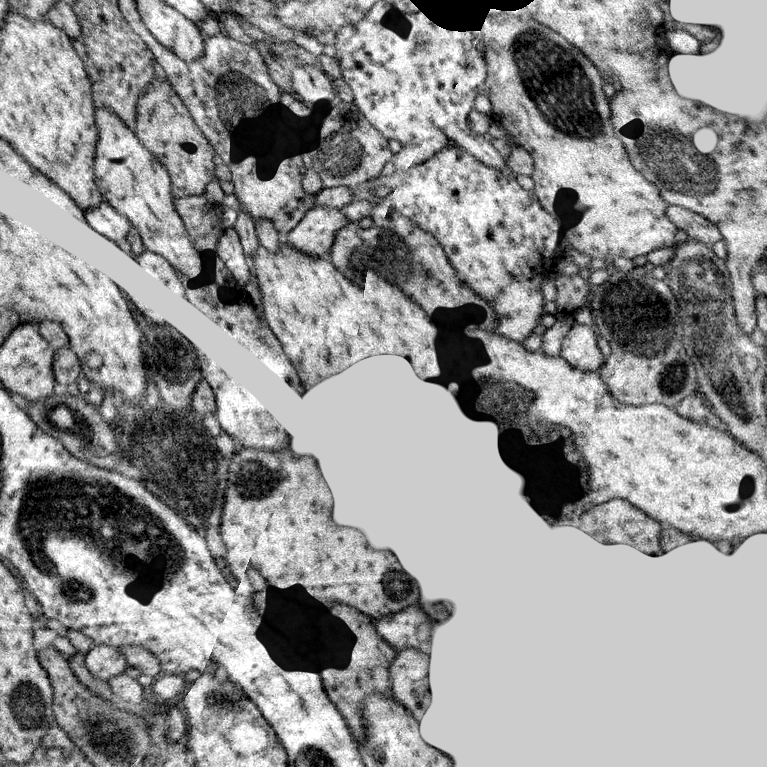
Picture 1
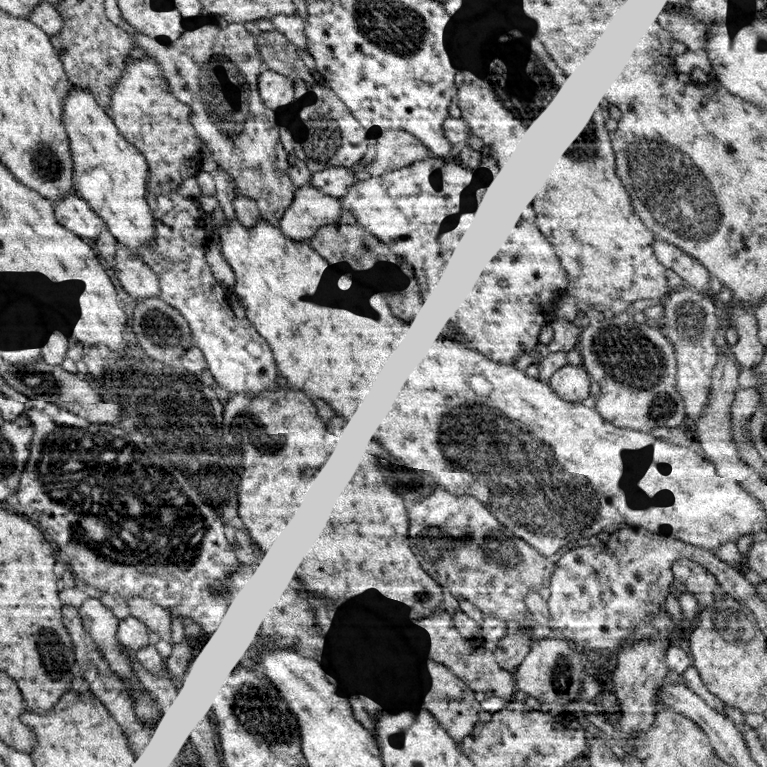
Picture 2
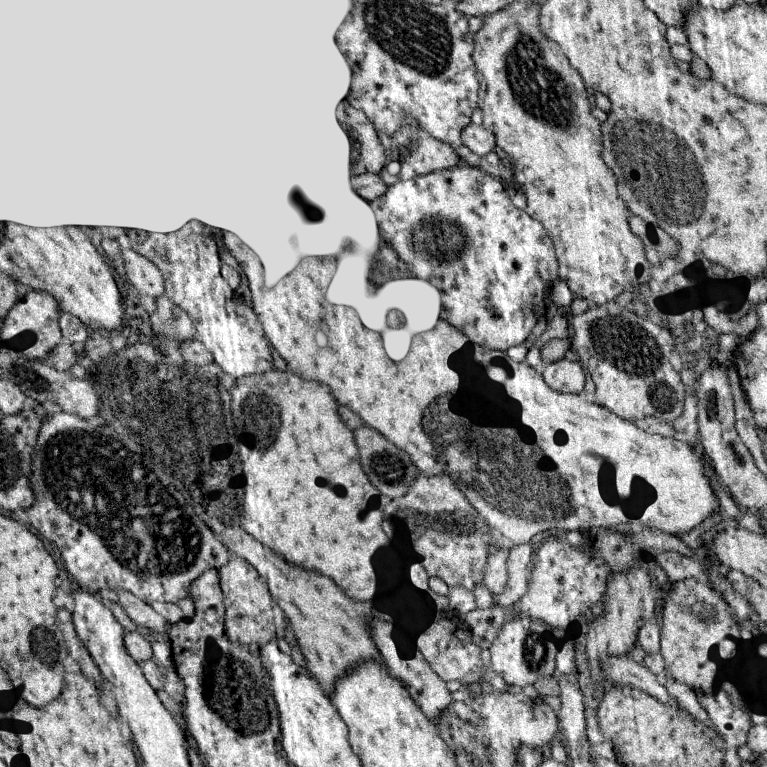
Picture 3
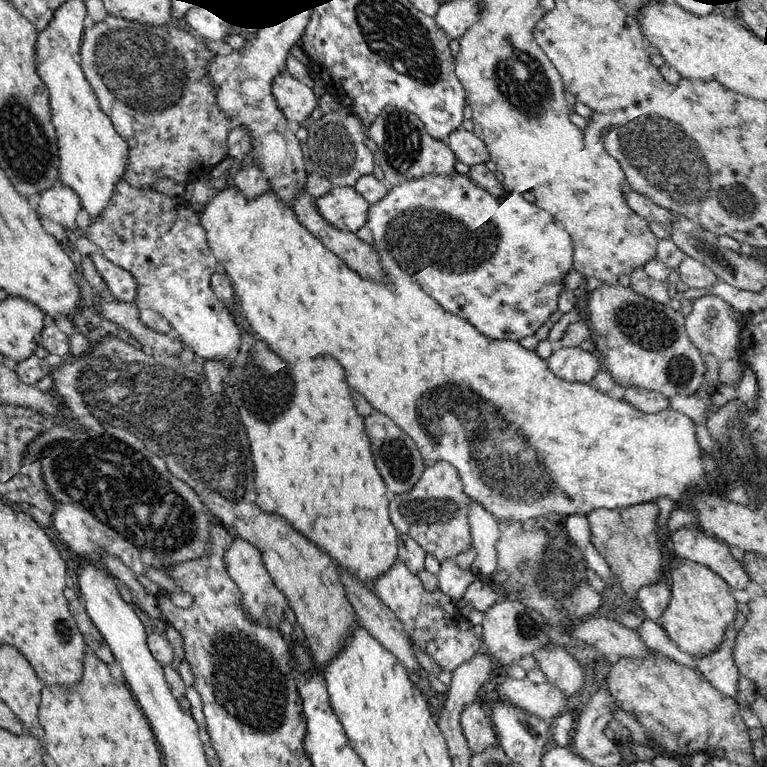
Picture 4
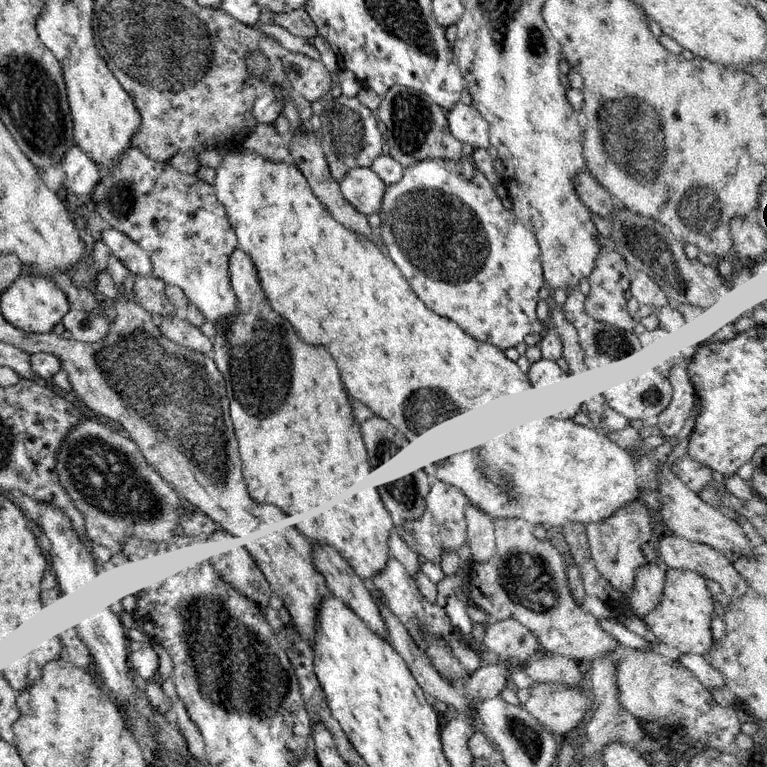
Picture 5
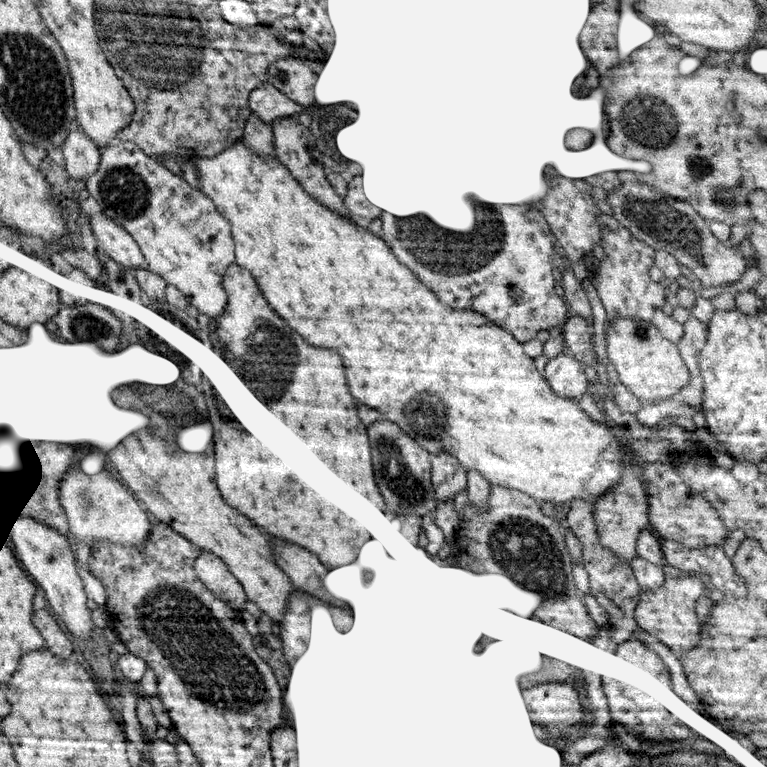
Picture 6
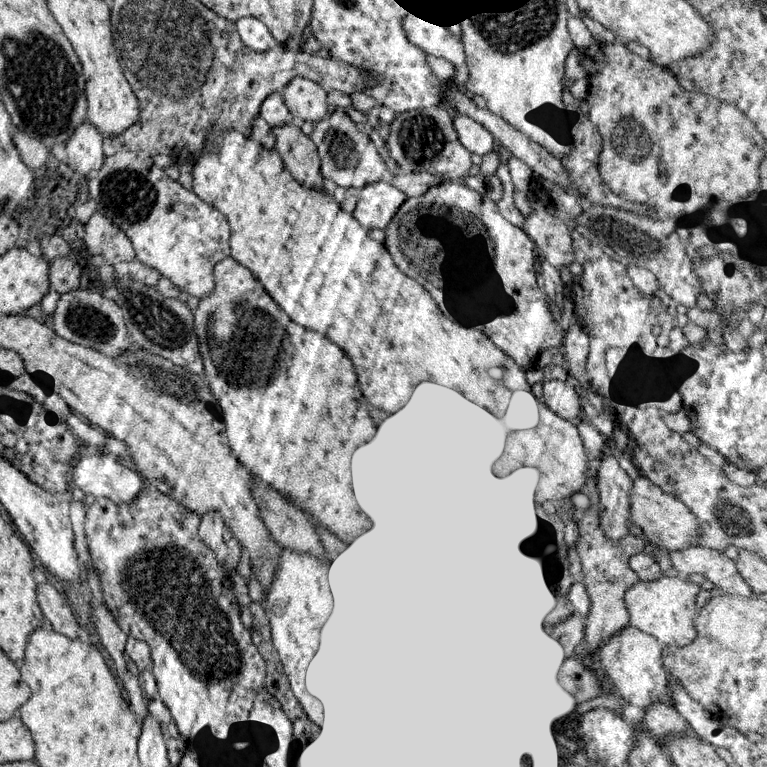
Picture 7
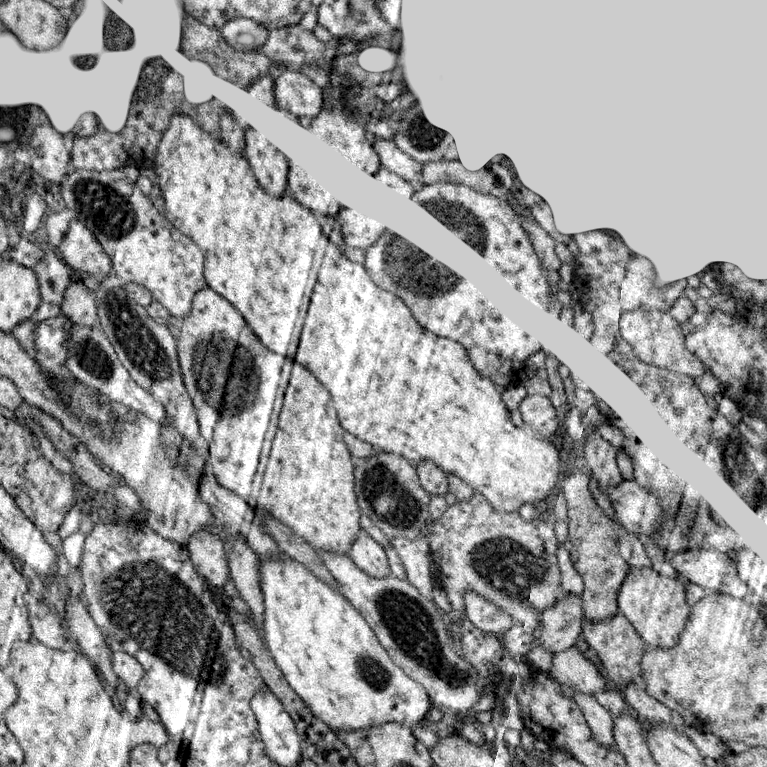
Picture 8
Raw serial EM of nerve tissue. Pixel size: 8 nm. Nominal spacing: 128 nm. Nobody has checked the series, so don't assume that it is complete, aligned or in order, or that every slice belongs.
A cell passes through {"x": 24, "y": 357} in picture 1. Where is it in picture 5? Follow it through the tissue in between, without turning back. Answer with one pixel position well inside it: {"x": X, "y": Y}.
{"x": 33, "y": 304}

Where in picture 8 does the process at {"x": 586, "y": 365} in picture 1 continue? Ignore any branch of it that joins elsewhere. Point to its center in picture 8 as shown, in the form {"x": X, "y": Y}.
{"x": 540, "y": 416}

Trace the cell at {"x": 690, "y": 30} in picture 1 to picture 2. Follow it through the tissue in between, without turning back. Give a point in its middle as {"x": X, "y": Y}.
{"x": 691, "y": 33}

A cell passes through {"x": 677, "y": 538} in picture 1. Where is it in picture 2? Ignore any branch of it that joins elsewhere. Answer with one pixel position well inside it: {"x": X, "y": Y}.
{"x": 696, "y": 578}

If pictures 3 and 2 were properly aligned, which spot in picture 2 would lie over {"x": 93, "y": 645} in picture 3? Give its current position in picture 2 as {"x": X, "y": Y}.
{"x": 94, "y": 641}

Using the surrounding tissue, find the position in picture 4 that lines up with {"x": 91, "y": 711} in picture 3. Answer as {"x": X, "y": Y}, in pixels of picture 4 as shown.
{"x": 116, "y": 708}

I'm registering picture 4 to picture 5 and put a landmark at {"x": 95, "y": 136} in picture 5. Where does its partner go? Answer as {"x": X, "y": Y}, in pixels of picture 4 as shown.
{"x": 76, "y": 157}

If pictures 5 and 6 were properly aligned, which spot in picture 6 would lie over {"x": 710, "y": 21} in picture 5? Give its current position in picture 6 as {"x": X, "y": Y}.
{"x": 731, "y": 25}

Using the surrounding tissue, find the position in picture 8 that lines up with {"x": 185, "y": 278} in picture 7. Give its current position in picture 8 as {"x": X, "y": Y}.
{"x": 173, "y": 310}

